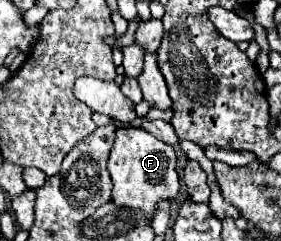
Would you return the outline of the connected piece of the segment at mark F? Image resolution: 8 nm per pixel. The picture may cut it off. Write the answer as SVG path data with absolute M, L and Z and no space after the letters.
M116 129L108 171L114 183L112 201L128 209L142 209L148 215L156 213L156 203L160 199L174 199L180 189L174 147L144 129Z

